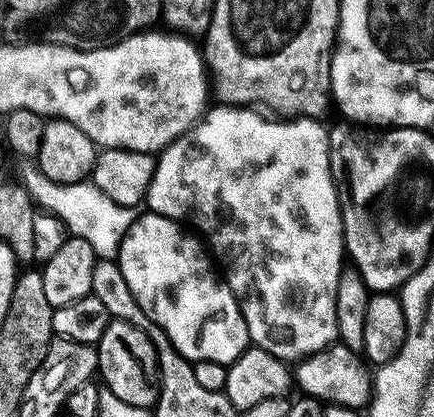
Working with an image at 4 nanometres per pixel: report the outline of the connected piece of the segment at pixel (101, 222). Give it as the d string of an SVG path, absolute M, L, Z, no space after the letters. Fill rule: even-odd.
M32 171L23 178L23 184L33 197L34 202L44 212L53 213L72 236L87 239L97 252L98 258L113 259L121 250L121 240L127 235L131 223L139 216L138 210L131 205L120 205L115 199L107 199L99 187L80 181L74 185L60 185L47 179L39 171Z

